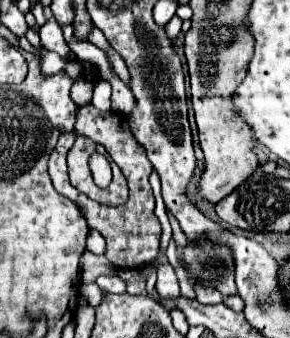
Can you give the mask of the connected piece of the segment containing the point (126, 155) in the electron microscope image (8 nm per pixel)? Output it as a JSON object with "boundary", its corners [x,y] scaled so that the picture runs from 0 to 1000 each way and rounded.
{"boundary":[[[286,308],[266,320],[266,355],[252,391],[266,402],[300,402],[321,420],[341,420],[362,432],[376,462],[403,491],[417,491],[424,521],[445,538],[445,592],[417,609],[355,609],[334,598],[314,598],[293,574],[259,562],[245,544],[224,544],[224,574],[245,586],[259,604],[286,609],[293,651],[307,675],[341,680],[355,704],[369,710],[369,746],[362,757],[376,775],[417,799],[417,793],[486,793],[486,775],[521,775],[541,757],[548,734],[548,704],[555,704],[555,657],[534,639],[534,586],[528,562],[514,550],[514,515],[528,503],[507,450],[479,420],[466,420],[466,402],[452,396],[438,349],[424,349],[403,331],[334,331],[321,308]]]}

